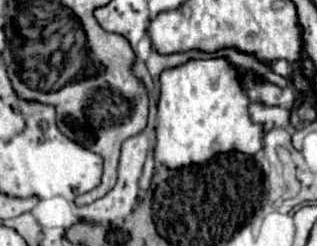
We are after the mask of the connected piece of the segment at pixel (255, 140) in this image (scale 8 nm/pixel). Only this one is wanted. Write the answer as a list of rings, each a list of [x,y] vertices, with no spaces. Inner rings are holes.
[[[223,58],[191,60],[183,66],[161,74],[161,96],[157,112],[157,144],[155,160],[171,170],[203,164],[215,154],[243,152],[257,154],[263,148],[263,130],[249,118],[249,102],[279,104],[281,88],[275,84],[257,82],[255,74],[239,80],[235,68]]]

